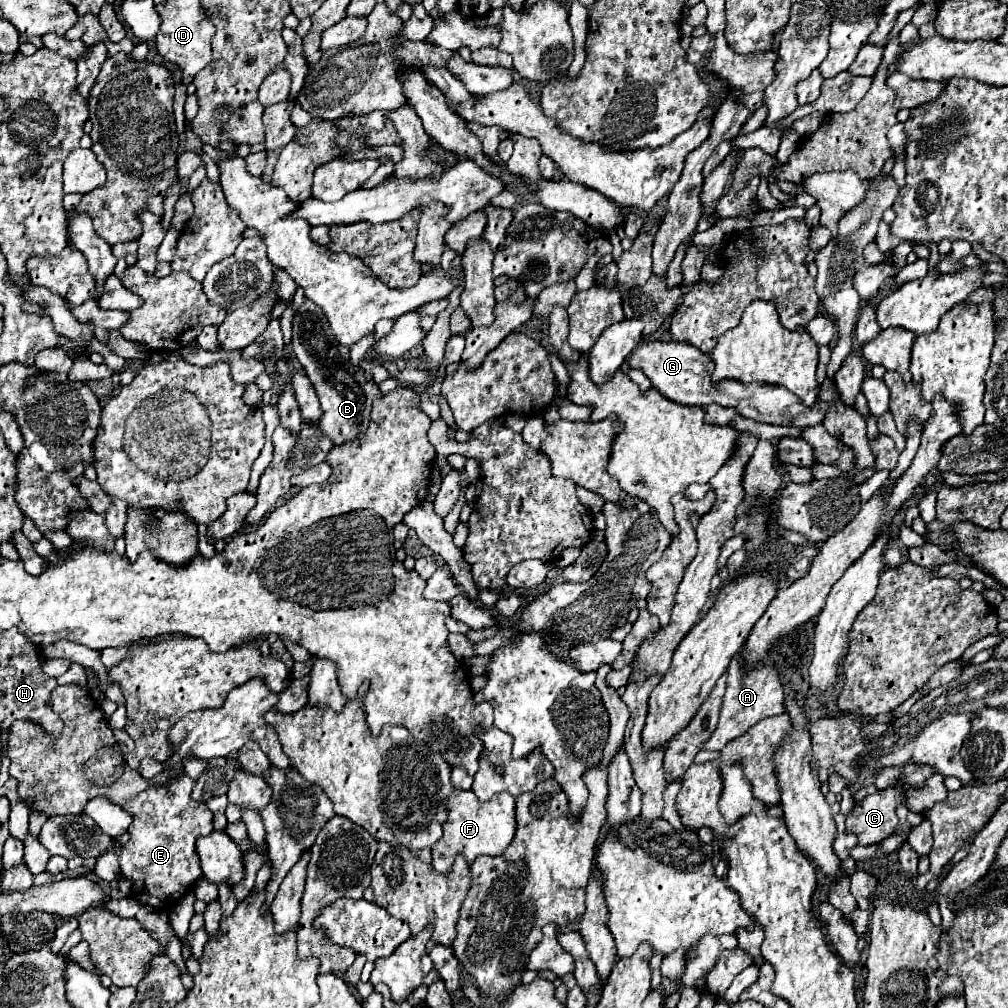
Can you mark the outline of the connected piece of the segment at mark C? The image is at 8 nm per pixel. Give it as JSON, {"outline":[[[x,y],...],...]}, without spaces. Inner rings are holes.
{"outline":[[[889,786],[863,798],[847,816],[847,832],[855,834],[863,846],[889,838],[899,826],[895,810],[905,800],[903,786]]]}

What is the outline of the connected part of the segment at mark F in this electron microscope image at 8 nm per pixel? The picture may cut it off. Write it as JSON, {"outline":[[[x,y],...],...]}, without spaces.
{"outline":[[[453,790],[447,802],[449,820],[443,824],[443,836],[437,842],[433,852],[433,868],[439,874],[449,874],[455,858],[463,854],[467,864],[471,864],[477,856],[499,856],[511,844],[515,836],[515,798],[507,792],[497,794],[489,802],[479,802],[471,790]]]}

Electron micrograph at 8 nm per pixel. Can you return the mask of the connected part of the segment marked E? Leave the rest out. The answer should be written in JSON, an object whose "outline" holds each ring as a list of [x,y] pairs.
{"outline":[[[183,771],[167,786],[147,788],[123,806],[133,816],[133,822],[129,826],[131,838],[125,844],[119,864],[121,872],[133,880],[131,896],[141,904],[171,908],[201,876],[195,842],[197,838],[213,832],[213,818],[205,804],[191,800],[193,784],[195,782]]]}

